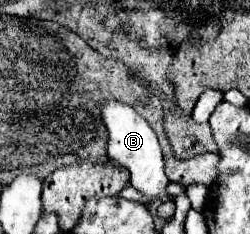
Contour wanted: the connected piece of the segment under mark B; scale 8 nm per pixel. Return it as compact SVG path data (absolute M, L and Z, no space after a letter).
M103 99L99 103L101 107L101 119L107 127L109 133L109 141L107 141L107 153L109 159L115 165L121 165L125 169L129 169L131 173L131 187L135 187L137 191L141 191L145 197L153 197L153 199L169 199L167 195L167 175L163 171L163 155L161 155L161 145L159 139L155 135L155 131L151 129L151 125L147 123L145 117L141 117L131 105L123 103L123 101L115 101L115 99Z

